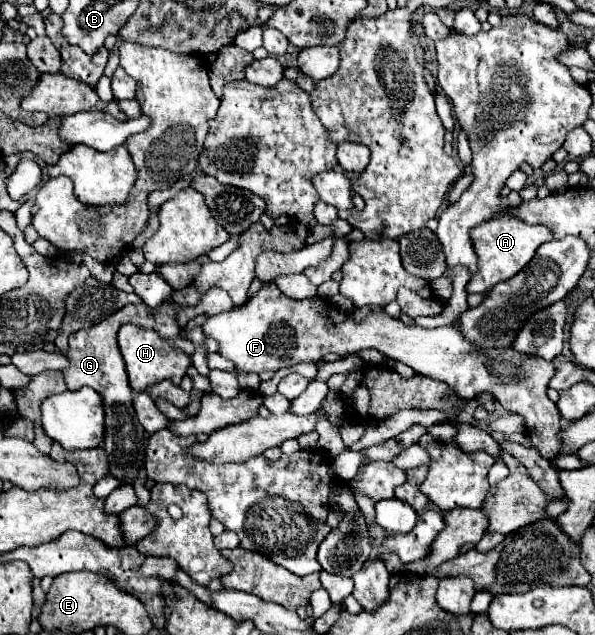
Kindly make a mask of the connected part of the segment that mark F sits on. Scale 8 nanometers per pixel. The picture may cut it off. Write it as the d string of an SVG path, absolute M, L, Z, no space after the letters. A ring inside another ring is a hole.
M267 283L245 305L241 305L233 311L209 317L203 325L203 331L207 337L211 337L219 343L219 353L225 359L231 359L235 363L237 371L249 371L249 373L277 371L281 367L309 363L309 361L317 363L317 361L321 361L321 357L325 353L357 353L361 349L377 349L385 357L413 367L415 373L419 373L419 375L427 375L427 377L445 381L463 399L473 399L475 395L479 395L483 391L493 391L493 395L503 405L503 409L517 413L525 419L529 439L531 439L533 447L541 453L541 457L553 459L555 455L559 455L561 443L557 439L557 431L561 429L561 425L559 425L561 415L559 415L555 403L547 397L547 385L549 385L549 379L553 377L551 361L533 359L533 357L517 353L515 349L477 353L475 347L469 341L465 341L465 337L453 325L435 327L435 329L423 329L419 325L405 325L403 321L389 317L383 309L371 309L369 315L357 323L357 321L353 321L351 313L339 311L325 297L309 297L309 299L295 301L295 299L285 297L277 289L275 283Z

